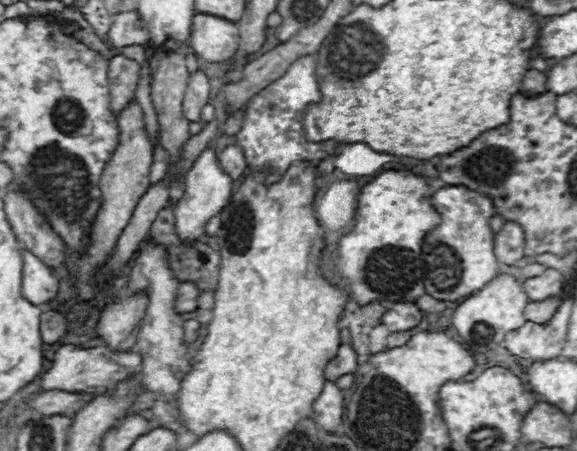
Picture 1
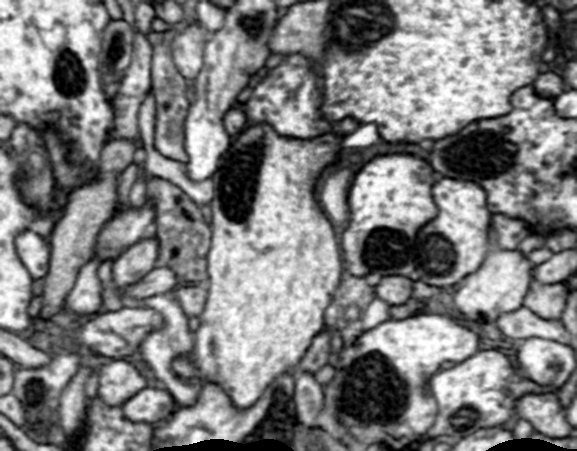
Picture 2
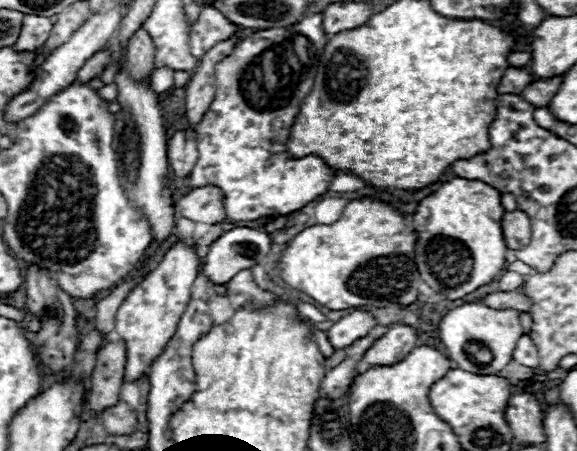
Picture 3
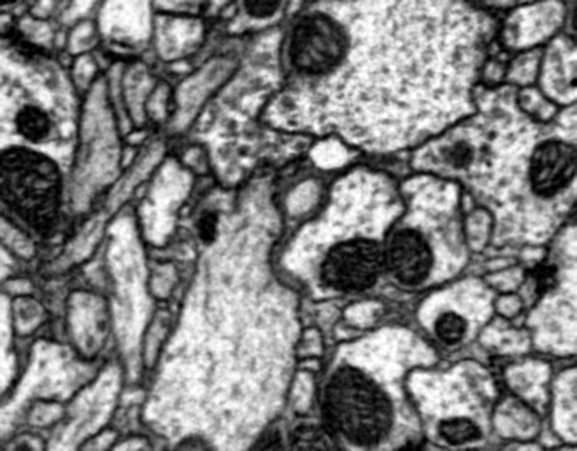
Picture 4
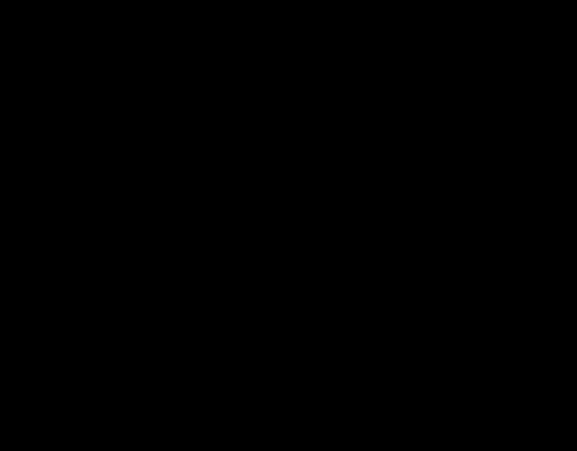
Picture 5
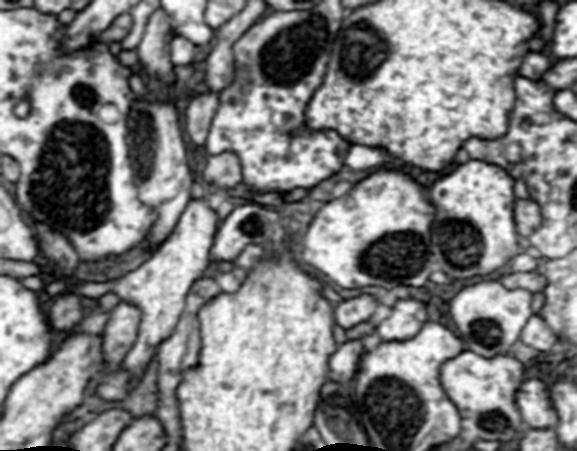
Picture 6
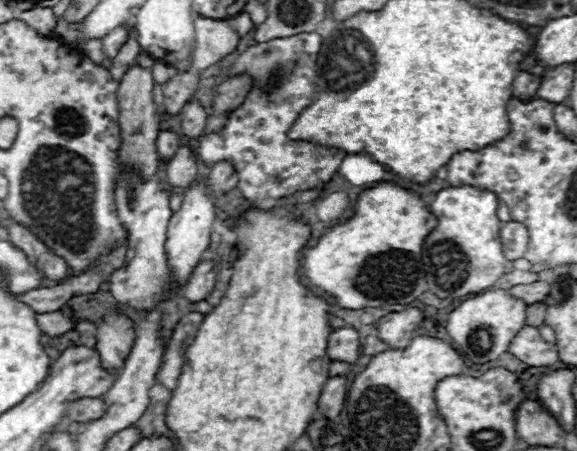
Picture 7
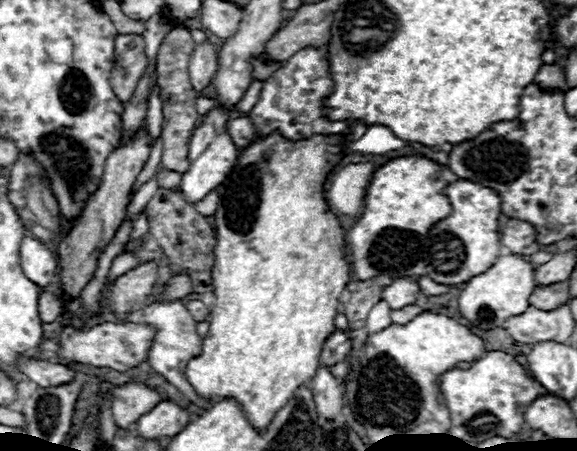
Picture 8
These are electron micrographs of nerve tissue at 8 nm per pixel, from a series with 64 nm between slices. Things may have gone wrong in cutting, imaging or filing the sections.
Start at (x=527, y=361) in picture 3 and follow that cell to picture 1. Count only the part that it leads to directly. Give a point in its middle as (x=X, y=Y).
(x=535, y=342)

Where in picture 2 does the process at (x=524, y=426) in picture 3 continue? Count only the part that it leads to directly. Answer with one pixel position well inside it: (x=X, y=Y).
(x=544, y=411)

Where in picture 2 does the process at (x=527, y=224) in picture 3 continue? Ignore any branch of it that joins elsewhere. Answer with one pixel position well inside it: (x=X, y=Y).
(x=510, y=232)

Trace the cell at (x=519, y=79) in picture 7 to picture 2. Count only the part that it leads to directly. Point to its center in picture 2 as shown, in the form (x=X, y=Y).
(x=548, y=85)

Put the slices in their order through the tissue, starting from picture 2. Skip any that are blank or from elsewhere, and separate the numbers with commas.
2, 8, 1, 4, 7, 6, 3

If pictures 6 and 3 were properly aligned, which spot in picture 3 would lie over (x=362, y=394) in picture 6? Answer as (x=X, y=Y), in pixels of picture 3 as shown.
(x=355, y=416)

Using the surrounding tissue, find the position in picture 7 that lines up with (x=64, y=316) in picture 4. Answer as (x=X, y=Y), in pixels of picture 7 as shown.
(x=93, y=326)

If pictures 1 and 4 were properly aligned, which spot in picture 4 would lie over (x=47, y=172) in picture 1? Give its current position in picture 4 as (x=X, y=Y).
(x=14, y=174)

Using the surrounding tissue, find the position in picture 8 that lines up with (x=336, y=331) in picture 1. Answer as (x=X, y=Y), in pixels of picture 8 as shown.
(x=334, y=311)

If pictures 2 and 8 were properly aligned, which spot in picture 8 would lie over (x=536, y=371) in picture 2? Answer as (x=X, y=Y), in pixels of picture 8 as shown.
(x=547, y=375)

